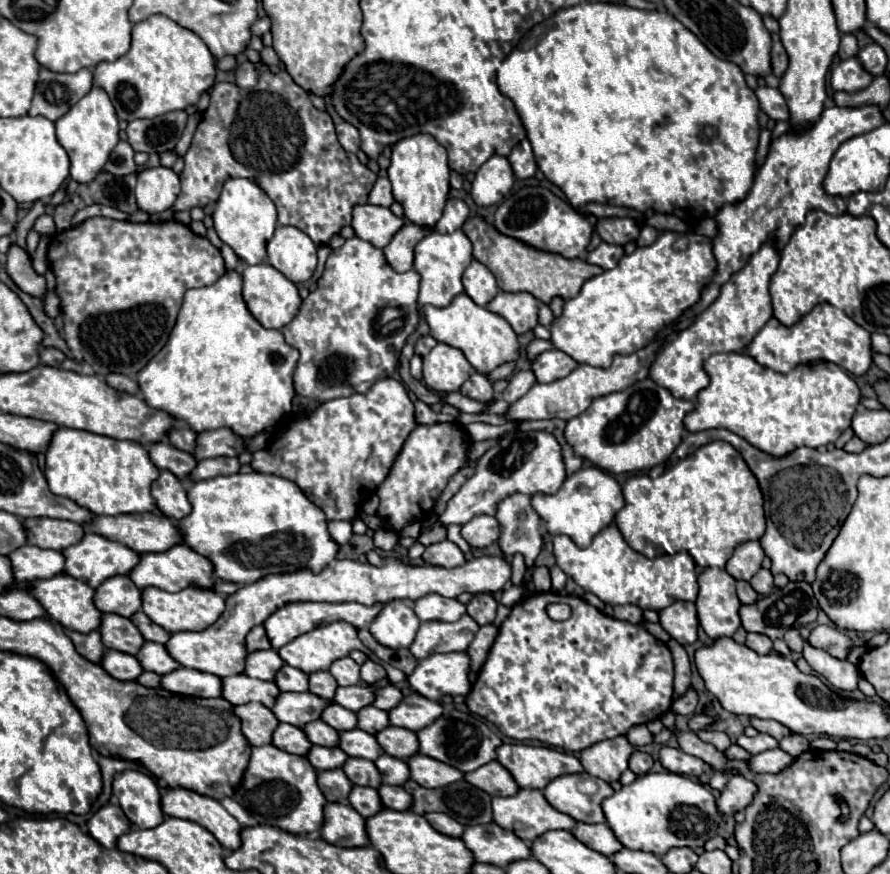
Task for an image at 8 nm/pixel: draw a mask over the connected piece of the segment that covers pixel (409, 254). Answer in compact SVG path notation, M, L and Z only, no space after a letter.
M405 223L389 241L389 245L383 249L387 263L397 271L405 273L413 269L413 249L415 245L429 233L431 229L419 227L413 223Z

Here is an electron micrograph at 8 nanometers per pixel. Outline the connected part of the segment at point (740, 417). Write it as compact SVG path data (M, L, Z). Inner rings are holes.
M715 353L703 361L703 369L709 375L709 385L697 393L697 405L685 417L687 431L729 429L775 457L797 447L835 443L851 425L861 399L853 377L829 361L813 361L797 365L789 373L777 373L745 353Z

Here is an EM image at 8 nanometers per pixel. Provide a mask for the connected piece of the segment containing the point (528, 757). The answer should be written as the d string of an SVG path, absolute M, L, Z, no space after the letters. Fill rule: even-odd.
M503 743L497 747L497 761L513 775L519 787L527 789L543 789L551 779L567 773L583 773L581 761L565 751L551 749L551 747L535 747L525 743Z

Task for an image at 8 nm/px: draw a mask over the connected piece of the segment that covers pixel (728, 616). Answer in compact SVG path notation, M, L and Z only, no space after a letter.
M703 569L697 577L699 597L695 601L699 621L703 617L703 629L709 639L731 637L741 625L739 607L741 601L735 593L735 579L725 569Z

